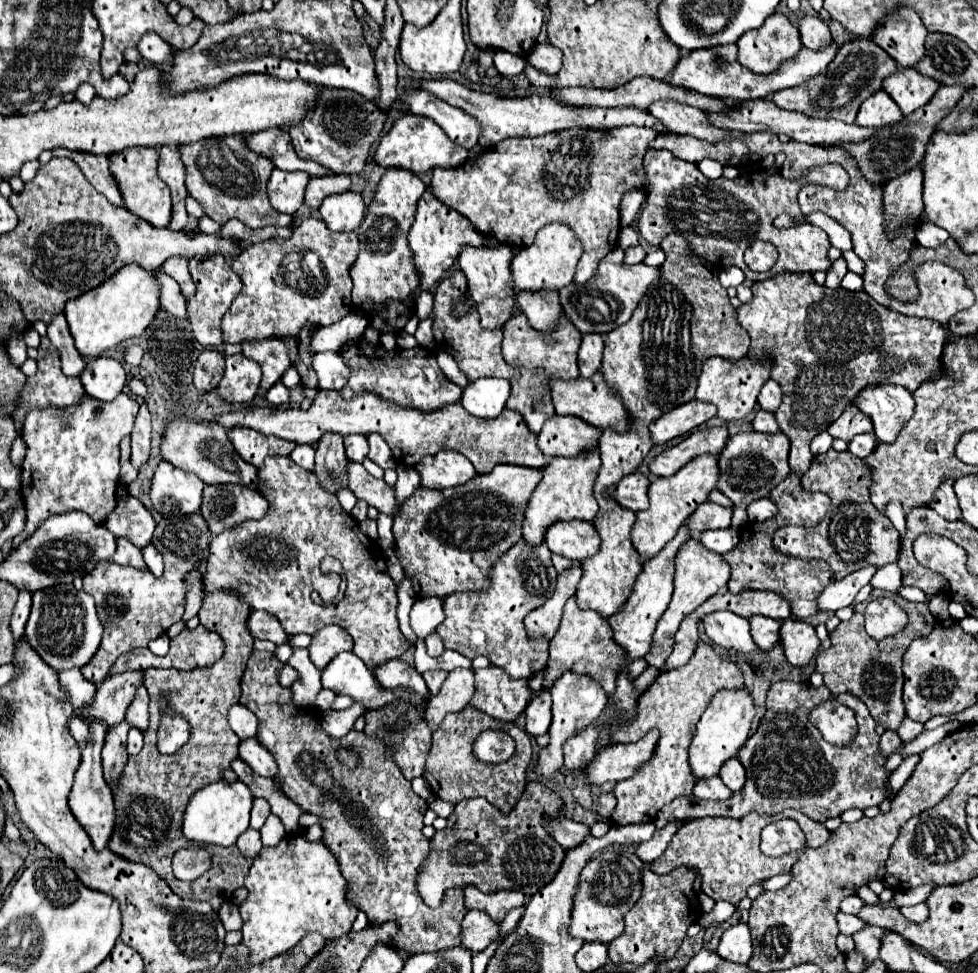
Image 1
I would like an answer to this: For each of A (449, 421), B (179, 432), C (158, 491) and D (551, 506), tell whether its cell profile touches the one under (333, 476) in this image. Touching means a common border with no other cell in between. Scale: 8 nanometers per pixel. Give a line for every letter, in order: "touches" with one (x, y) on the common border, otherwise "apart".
A: touches (328, 432)
B: apart
C: apart
D: apart

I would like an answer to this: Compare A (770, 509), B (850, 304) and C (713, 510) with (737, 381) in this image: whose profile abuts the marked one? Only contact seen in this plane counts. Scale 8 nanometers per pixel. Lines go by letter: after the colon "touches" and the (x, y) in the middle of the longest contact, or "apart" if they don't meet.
A: apart
B: touches (769, 368)
C: apart

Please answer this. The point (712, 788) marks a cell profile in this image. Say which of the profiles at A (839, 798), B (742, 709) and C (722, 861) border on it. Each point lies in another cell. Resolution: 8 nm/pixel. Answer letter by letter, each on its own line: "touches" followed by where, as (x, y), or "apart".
A: touches (711, 800)
B: touches (706, 778)
C: apart

